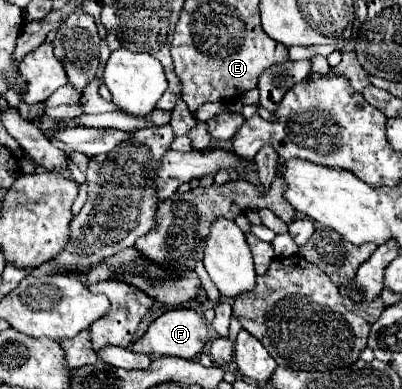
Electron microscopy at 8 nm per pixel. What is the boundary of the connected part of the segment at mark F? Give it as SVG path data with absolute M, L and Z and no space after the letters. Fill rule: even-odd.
M168 310L162 316L158 316L146 330L146 334L132 346L134 352L142 352L142 354L160 354L160 356L180 356L186 360L196 358L204 346L208 342L208 328L206 322L200 314L196 314L194 310Z

